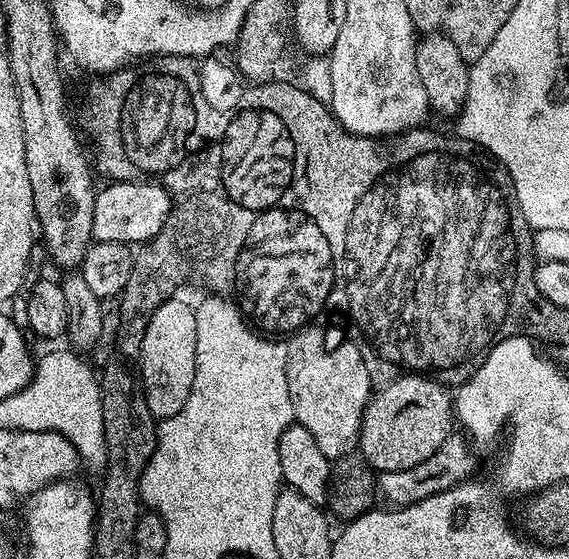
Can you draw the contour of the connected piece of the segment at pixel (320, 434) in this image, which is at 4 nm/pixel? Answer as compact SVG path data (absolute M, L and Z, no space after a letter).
M306 324L288 335L285 347L287 388L296 425L307 428L307 432L315 436L315 444L319 444L323 456L336 460L358 449L361 418L371 397L371 371L365 367L356 342L341 342L339 331L315 325Z

